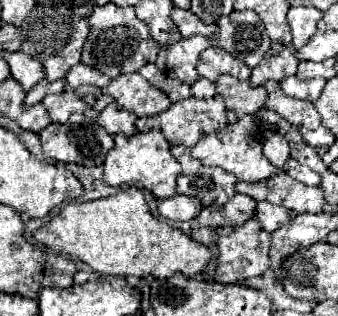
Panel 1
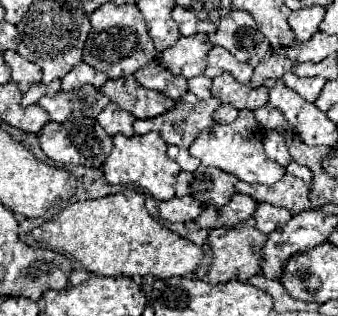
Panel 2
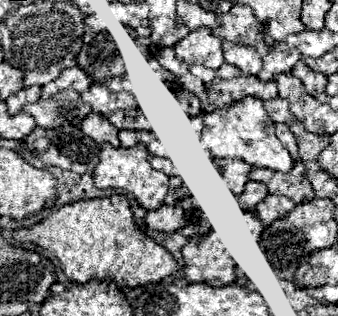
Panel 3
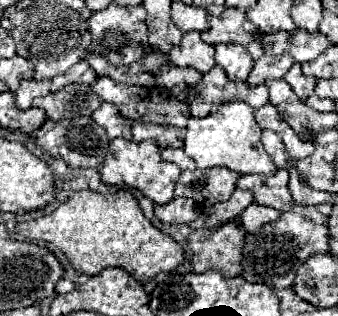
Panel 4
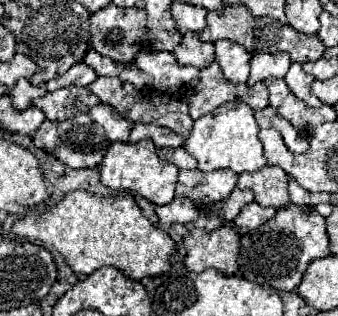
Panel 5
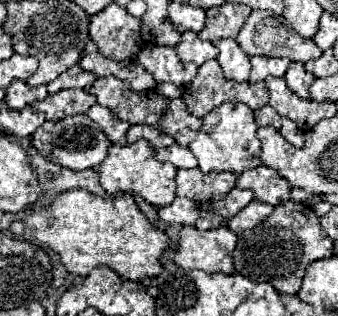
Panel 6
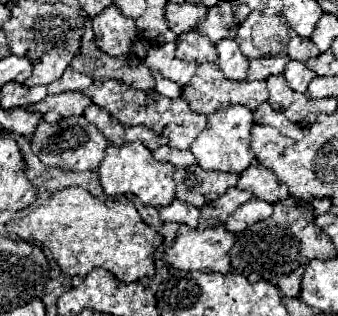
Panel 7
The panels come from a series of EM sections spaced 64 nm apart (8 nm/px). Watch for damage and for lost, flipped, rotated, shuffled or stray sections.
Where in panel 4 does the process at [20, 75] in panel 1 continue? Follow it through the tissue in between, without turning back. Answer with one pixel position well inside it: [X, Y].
[13, 71]

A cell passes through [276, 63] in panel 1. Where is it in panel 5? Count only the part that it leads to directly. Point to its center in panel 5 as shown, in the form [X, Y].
[263, 65]

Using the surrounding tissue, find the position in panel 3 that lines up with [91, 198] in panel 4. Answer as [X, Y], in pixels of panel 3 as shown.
[84, 202]

